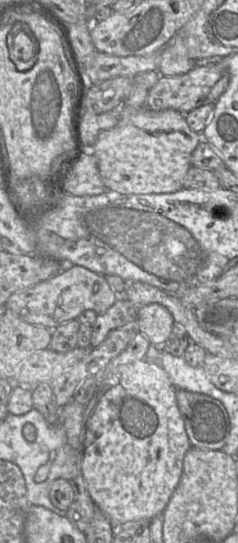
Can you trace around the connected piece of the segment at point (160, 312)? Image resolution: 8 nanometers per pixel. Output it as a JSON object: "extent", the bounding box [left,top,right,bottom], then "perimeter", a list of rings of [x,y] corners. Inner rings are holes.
{"extent":[138,303,174,346],"perimeter":[[[158,303],[144,305],[138,311],[138,330],[153,345],[162,346],[169,338],[174,324],[169,310]]]}

